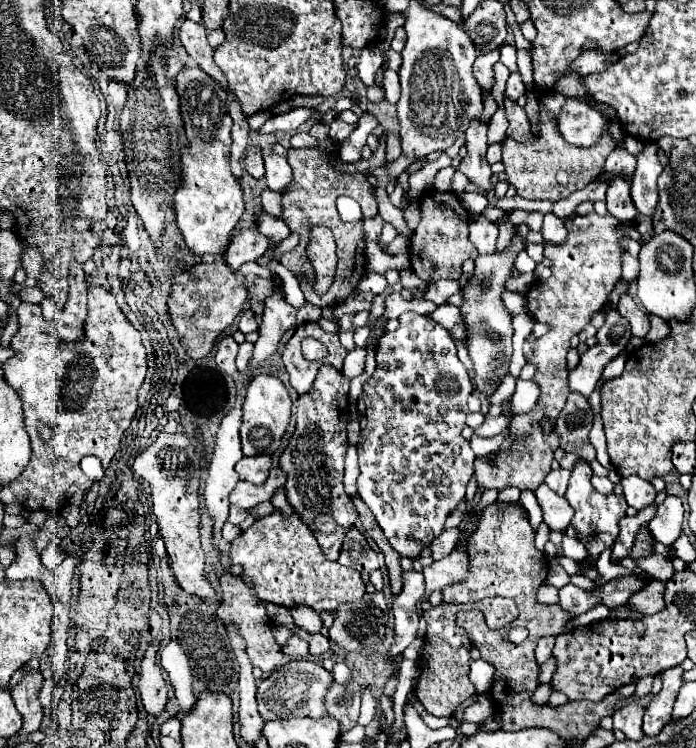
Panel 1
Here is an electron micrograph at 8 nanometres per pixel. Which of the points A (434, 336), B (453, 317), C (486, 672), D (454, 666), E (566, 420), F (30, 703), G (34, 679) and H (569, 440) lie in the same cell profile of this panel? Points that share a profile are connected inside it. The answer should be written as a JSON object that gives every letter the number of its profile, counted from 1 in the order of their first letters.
{"A":1,"B":2,"C":3,"D":4,"E":5,"F":6,"G":6,"H":5}

